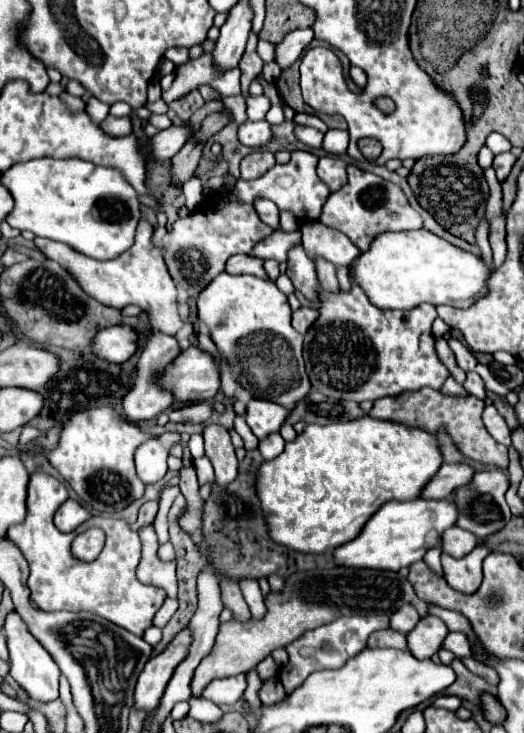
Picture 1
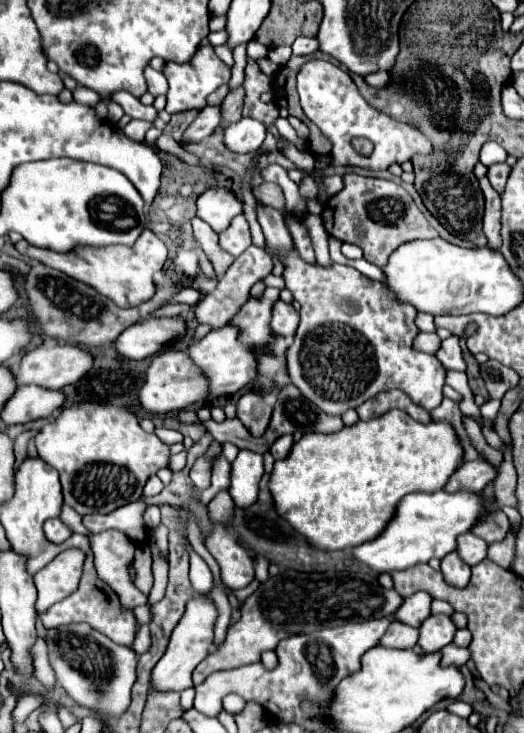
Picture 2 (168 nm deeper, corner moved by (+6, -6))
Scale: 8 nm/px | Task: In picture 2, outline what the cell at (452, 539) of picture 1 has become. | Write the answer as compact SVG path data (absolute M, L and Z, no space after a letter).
M463 533L457 539L457 553L467 565L481 563L487 557L487 547L489 545L483 539L479 539L477 535L471 535L471 533Z

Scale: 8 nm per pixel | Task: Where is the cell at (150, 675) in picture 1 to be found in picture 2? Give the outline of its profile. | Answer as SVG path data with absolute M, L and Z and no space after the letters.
M193 595L193 599L187 603L187 609L181 621L173 629L165 655L159 659L159 663L151 673L151 687L159 687L159 691L183 691L193 687L191 673L207 657L207 653L213 647L213 631L215 631L217 617L219 617L219 611L211 595Z

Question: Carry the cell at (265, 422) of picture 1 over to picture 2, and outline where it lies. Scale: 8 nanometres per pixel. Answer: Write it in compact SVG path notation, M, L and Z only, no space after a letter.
M250 391L237 401L237 417L257 437L269 425L277 396L273 392Z

